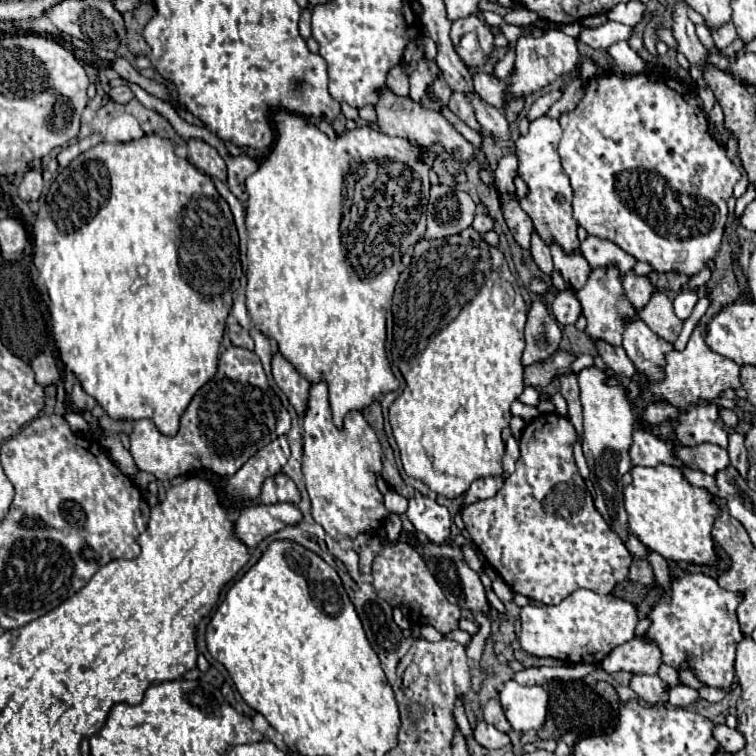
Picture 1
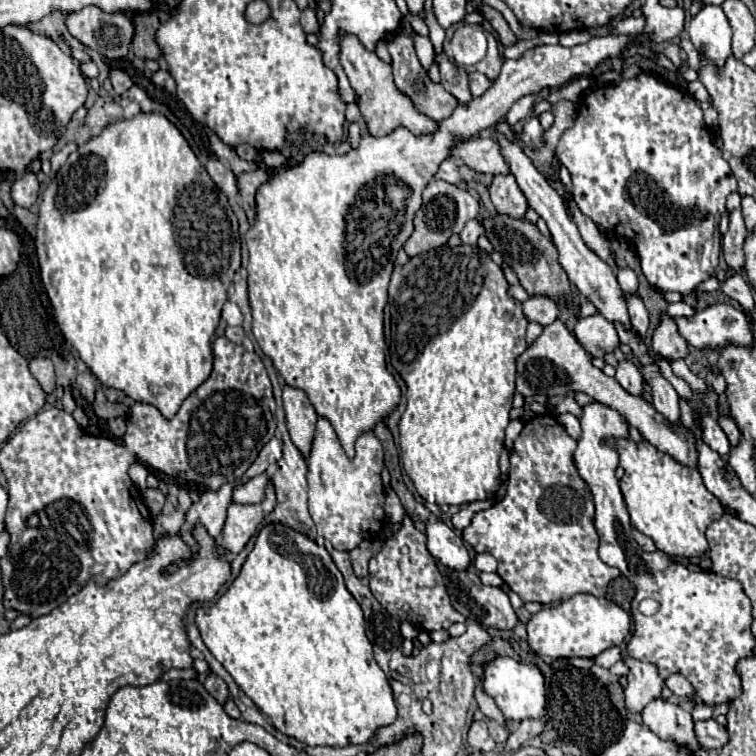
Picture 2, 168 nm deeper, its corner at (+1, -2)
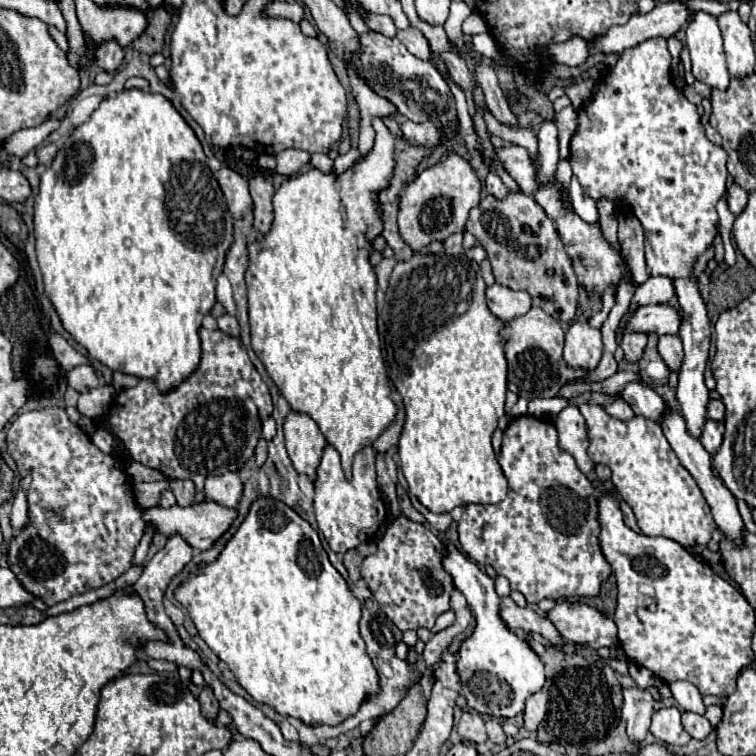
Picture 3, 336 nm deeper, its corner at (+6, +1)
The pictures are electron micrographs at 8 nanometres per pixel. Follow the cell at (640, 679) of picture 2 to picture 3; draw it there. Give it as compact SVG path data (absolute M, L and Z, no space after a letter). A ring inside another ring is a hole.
M627 687L623 689L623 721L627 723L627 735L633 741L643 741L653 713L653 695L647 689Z

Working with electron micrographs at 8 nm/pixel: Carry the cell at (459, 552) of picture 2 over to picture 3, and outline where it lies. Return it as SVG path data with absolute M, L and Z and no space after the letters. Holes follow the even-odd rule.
M451 541L443 545L443 567L453 577L455 587L465 595L467 605L477 621L475 631L469 639L463 641L457 659L457 671L461 677L463 695L479 713L493 717L515 717L523 711L525 701L541 691L545 683L545 669L537 653L531 651L525 639L517 637L505 627L499 617L499 597L493 589L493 579L479 569L475 561L463 555Z

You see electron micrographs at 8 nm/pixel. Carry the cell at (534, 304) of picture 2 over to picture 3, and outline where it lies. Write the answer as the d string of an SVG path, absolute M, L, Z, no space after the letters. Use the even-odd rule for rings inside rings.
M499 283L487 289L487 303L489 309L503 321L513 321L533 307L531 295L527 291L513 291Z

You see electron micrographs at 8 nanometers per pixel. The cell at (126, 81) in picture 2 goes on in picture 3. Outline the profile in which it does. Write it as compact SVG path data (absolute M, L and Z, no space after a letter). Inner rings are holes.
M109 41L101 47L97 47L95 63L97 63L97 67L101 67L107 73L115 73L123 63L123 49L117 43Z

